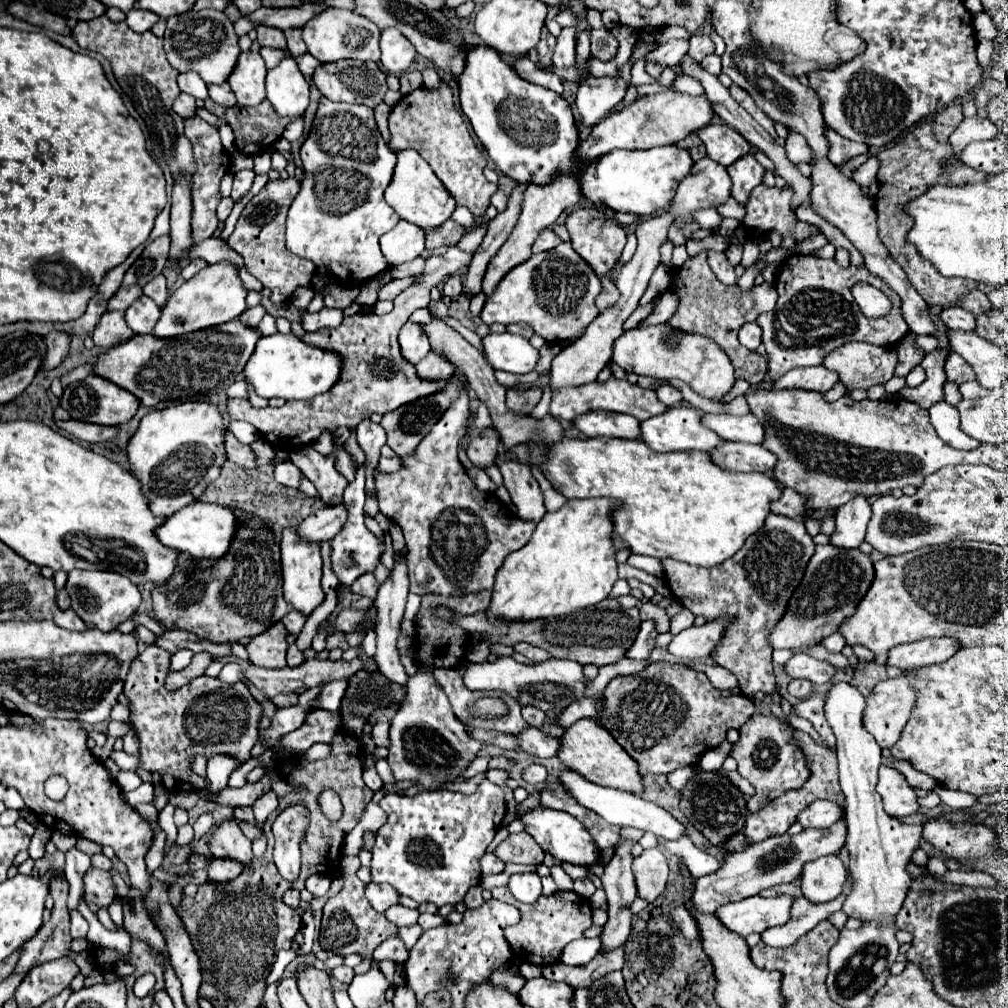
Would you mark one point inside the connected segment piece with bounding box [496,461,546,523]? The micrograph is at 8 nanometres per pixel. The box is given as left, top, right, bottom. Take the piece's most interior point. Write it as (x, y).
(518, 479)

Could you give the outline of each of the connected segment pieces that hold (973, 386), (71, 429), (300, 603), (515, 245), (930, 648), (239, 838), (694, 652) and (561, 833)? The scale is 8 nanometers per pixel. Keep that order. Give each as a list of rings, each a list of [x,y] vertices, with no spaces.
[[[962,383],[960,385],[960,393],[966,399],[978,399],[978,397],[986,397],[988,391],[984,391],[978,383]]]
[[[68,419],[68,421],[56,421],[56,425],[60,429],[64,429],[68,435],[80,439],[80,441],[88,441],[88,443],[98,443],[98,441],[108,441],[118,433],[118,427],[102,427],[102,425],[94,425],[94,423],[84,423],[84,421],[76,421],[76,419]]]
[[[296,527],[282,531],[282,545],[280,545],[280,561],[282,561],[282,579],[284,579],[284,597],[286,601],[300,611],[304,617],[310,617],[310,613],[324,601],[324,591],[320,587],[322,579],[322,557],[320,557],[320,545],[306,545],[306,541],[296,537]]]
[[[562,175],[562,177],[558,177],[558,181],[554,179],[554,183],[550,183],[550,185],[542,185],[542,187],[540,187],[540,185],[530,185],[530,187],[526,189],[526,195],[524,195],[524,199],[522,199],[520,217],[518,217],[518,221],[516,221],[516,225],[514,225],[514,229],[512,229],[508,241],[506,241],[506,243],[500,247],[500,251],[492,257],[492,261],[490,261],[488,269],[486,269],[484,287],[482,287],[482,291],[484,291],[486,297],[490,297],[490,295],[494,293],[496,285],[500,283],[500,279],[502,279],[508,271],[512,271],[514,267],[518,267],[520,263],[524,263],[524,261],[530,259],[530,255],[532,255],[532,251],[530,251],[530,249],[532,249],[532,243],[534,243],[536,237],[540,235],[540,231],[544,231],[544,229],[556,225],[556,221],[558,221],[558,217],[562,215],[562,211],[568,209],[568,207],[574,207],[580,199],[584,199],[584,197],[582,197],[582,193],[580,193],[580,189],[578,189],[576,177],[572,177],[572,175]]]
[[[950,637],[912,641],[912,643],[892,647],[888,653],[888,665],[900,667],[900,669],[926,667],[932,663],[942,663],[942,661],[950,659],[958,649],[960,649],[960,645]]]
[[[224,821],[216,827],[210,837],[210,851],[214,857],[234,857],[244,865],[252,861],[252,843],[244,833],[238,829],[238,823]]]
[[[716,619],[702,627],[690,627],[690,629],[684,629],[682,633],[674,635],[674,639],[670,641],[670,645],[666,649],[674,657],[698,661],[712,653],[712,649],[720,641],[722,633],[724,633],[724,621]]]
[[[534,807],[528,809],[526,813],[520,815],[520,821],[524,823],[524,831],[530,833],[530,837],[534,837],[534,841],[552,857],[556,857],[558,861],[568,861],[574,865],[590,865],[596,861],[596,845],[590,837],[590,833],[584,829],[584,825],[580,821],[576,821],[574,817],[570,817],[568,813],[556,811],[556,809],[546,809],[546,807]]]

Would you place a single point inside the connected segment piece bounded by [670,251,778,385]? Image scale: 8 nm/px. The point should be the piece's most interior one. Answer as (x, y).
(707, 307)

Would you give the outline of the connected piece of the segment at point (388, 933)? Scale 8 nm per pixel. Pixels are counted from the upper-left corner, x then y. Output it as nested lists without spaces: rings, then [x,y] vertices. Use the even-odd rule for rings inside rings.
[[[344,857],[340,863],[340,873],[344,877],[344,887],[342,891],[328,899],[326,907],[324,907],[324,917],[322,917],[322,929],[320,929],[320,947],[324,951],[336,953],[336,955],[350,955],[350,953],[358,953],[362,955],[362,963],[358,965],[360,973],[366,973],[372,965],[372,953],[376,949],[376,945],[380,945],[382,941],[386,941],[388,937],[396,937],[398,927],[394,923],[390,923],[384,913],[378,913],[364,895],[366,885],[356,877],[356,871],[360,867],[360,859],[358,857]]]

